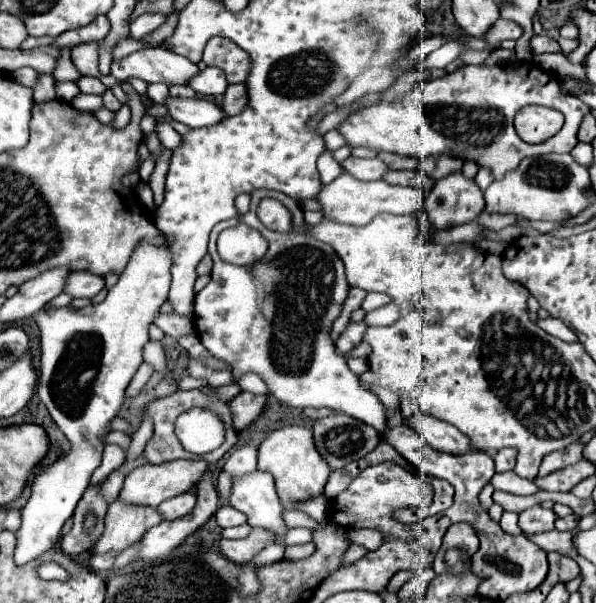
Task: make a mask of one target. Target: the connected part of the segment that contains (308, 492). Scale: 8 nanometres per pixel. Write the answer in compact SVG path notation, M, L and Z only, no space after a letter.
M295 425L281 427L267 435L267 439L259 445L257 469L267 471L275 477L275 487L285 509L295 509L297 503L319 497L331 475L331 469L327 467L327 463L323 463L323 459L319 459L319 453L315 451L311 429Z

